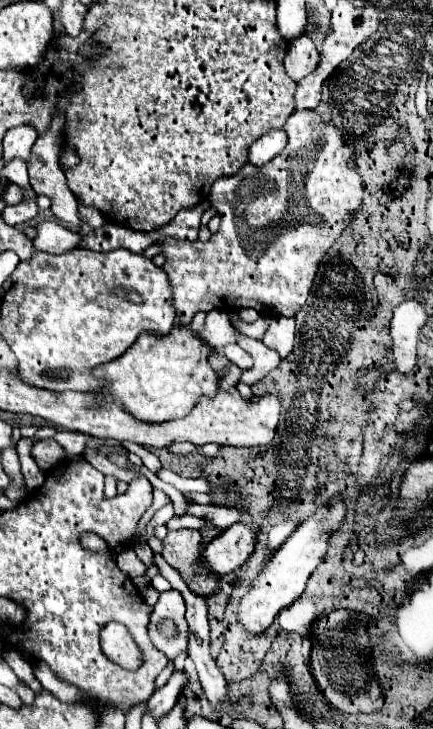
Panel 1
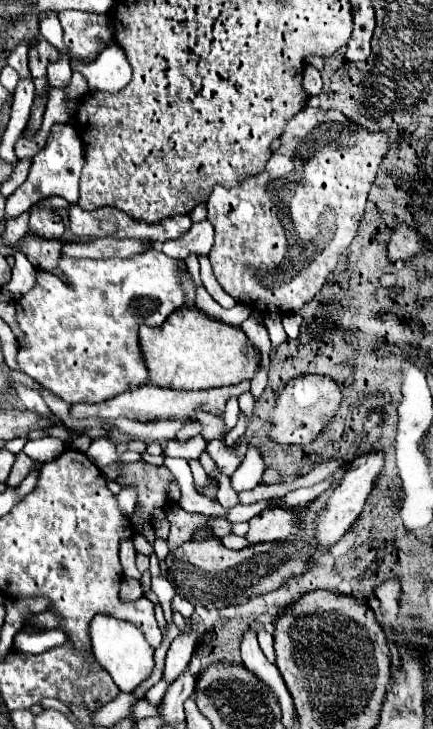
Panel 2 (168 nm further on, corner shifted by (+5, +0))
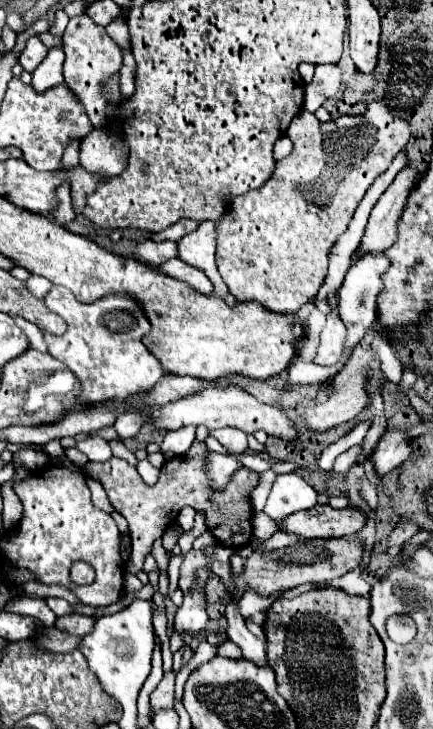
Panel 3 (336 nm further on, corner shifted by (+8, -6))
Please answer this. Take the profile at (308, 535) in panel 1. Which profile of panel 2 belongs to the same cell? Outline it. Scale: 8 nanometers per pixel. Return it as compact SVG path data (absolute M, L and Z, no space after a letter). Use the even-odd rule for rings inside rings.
M369 453L369 455L361 455L359 459L359 465L351 467L347 471L347 475L343 477L343 481L339 483L339 487L331 493L331 499L325 507L325 511L319 513L319 521L317 521L317 535L315 535L315 541L321 549L325 547L333 547L341 535L349 529L349 525L359 517L369 493L373 491L375 483L377 483L377 477L383 473L383 467L385 467L385 461L383 461L383 453Z

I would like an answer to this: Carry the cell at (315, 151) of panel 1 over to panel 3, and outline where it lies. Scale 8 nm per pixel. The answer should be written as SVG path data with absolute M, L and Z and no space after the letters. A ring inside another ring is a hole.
M374 101L374 103L368 105L366 115L358 115L358 117L342 115L342 117L338 117L338 119L334 119L334 121L326 121L326 123L320 123L314 113L308 113L306 109L302 109L302 111L296 115L296 119L292 119L286 135L288 135L290 141L294 143L292 153L290 153L286 159L282 159L282 161L276 163L274 175L272 175L260 189L248 191L248 193L244 193L244 195L236 197L236 199L232 201L232 205L228 207L228 211L216 221L216 265L218 265L218 271L220 271L222 279L224 279L224 283L226 283L228 289L230 289L230 293L232 293L238 301L256 301L256 303L260 303L262 307L266 307L266 309L272 311L272 313L286 313L286 315L290 315L290 313L296 313L304 303L308 303L308 301L312 301L312 299L316 297L316 293L318 293L318 289L322 287L322 283L324 283L324 279L326 279L326 273L328 273L328 257L330 257L332 245L334 245L336 239L348 229L348 223L350 223L350 219L352 219L358 203L362 201L364 193L368 191L368 187L376 181L378 175L382 175L382 173L388 169L388 165L390 165L392 159L396 157L396 153L400 153L400 151L404 149L404 145L406 145L406 141L408 141L408 137L410 137L410 129L408 129L408 125L406 125L402 119L394 117L384 103Z

